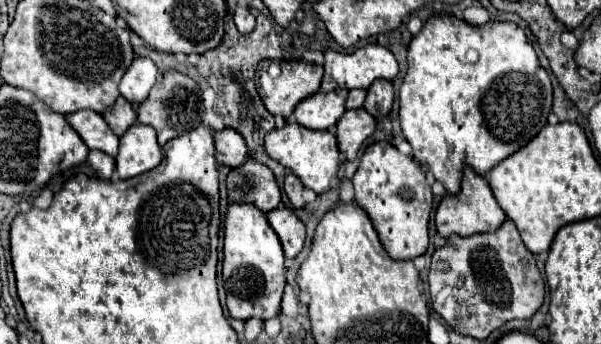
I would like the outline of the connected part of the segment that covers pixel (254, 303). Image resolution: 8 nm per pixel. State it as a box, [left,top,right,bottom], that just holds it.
[223,204,285,320]

